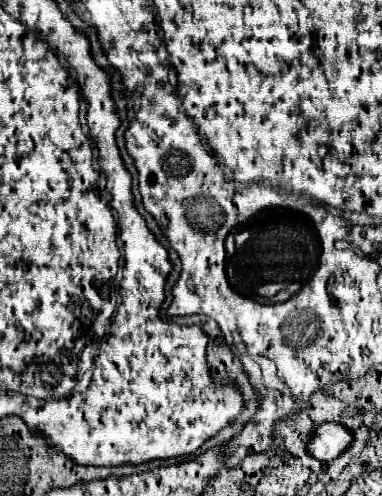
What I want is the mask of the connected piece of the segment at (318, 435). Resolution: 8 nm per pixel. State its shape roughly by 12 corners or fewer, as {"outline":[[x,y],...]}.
{"outline":[[318,424],[308,452],[320,462],[338,458],[352,442],[340,424]]}

